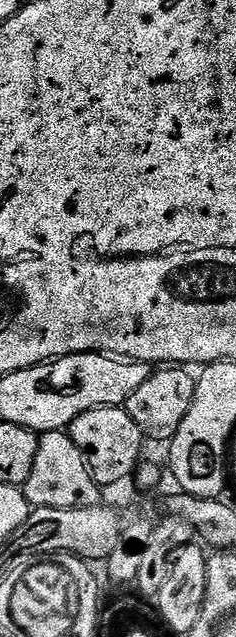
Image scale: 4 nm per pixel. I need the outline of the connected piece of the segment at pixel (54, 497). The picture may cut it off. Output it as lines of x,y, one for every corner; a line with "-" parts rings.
53,430
38,435
36,461
32,464
32,472
21,487
21,492
31,507
40,506
73,506
92,508
103,505
103,487
94,479
94,473
86,462
84,452
76,448
66,430

